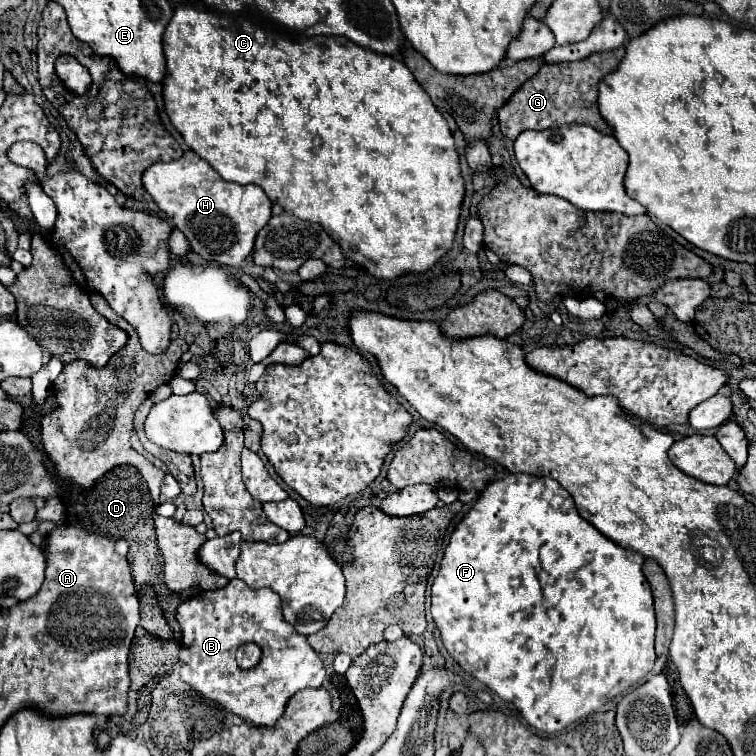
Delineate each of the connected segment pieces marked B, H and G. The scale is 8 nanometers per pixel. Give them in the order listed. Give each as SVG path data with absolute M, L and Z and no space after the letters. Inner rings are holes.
M235 578L221 590L201 592L199 596L179 604L177 622L183 628L181 652L179 652L181 680L187 682L193 690L203 694L205 698L215 700L225 710L237 714L247 724L253 724L257 728L271 728L273 722L277 722L283 716L285 704L295 692L303 688L319 688L325 680L323 660L309 646L307 638L297 634L293 626L285 622L281 614L281 598L269 588L251 590L243 580ZM245 642L255 642L263 650L261 662L251 670L241 670L235 662L235 652Z
M193 150L185 152L179 160L153 164L145 170L141 180L159 210L185 234L191 250L209 262L217 260L219 264L239 268L253 250L253 238L271 216L271 202L261 186L239 186L237 182L223 180L219 172Z
M617 48L613 52L593 54L579 62L561 62L561 64L543 64L537 76L527 80L511 98L509 102L497 112L499 126L503 136L515 140L523 130L547 130L561 124L587 124L603 134L611 134L613 130L609 124L599 116L597 94L599 82L607 74L615 72L619 62L625 56L625 48Z

